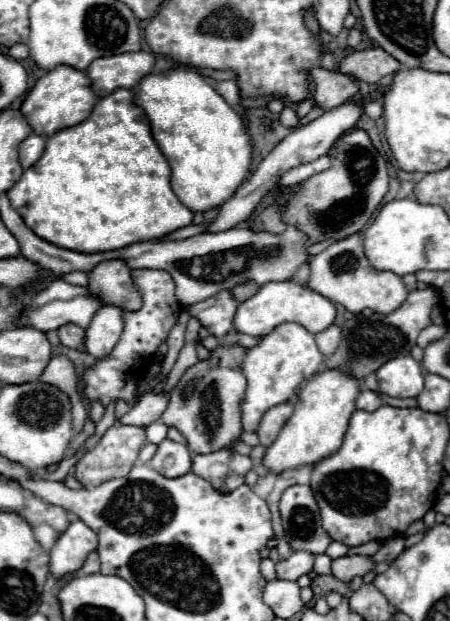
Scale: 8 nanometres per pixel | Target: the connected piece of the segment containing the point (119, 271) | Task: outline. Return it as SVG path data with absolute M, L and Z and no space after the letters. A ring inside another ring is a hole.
M108 259L98 263L90 271L88 289L102 301L120 307L122 311L138 311L142 307L142 297L124 259Z

